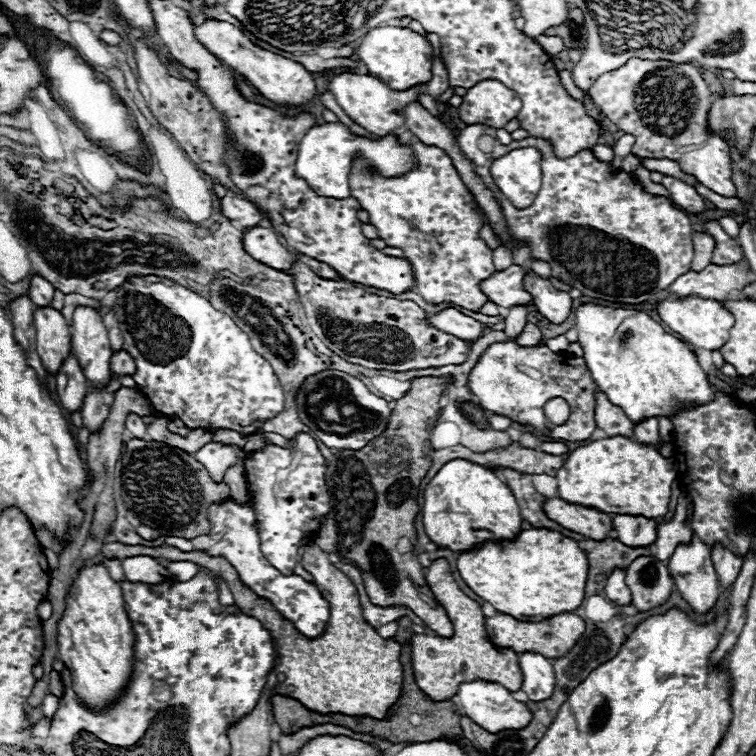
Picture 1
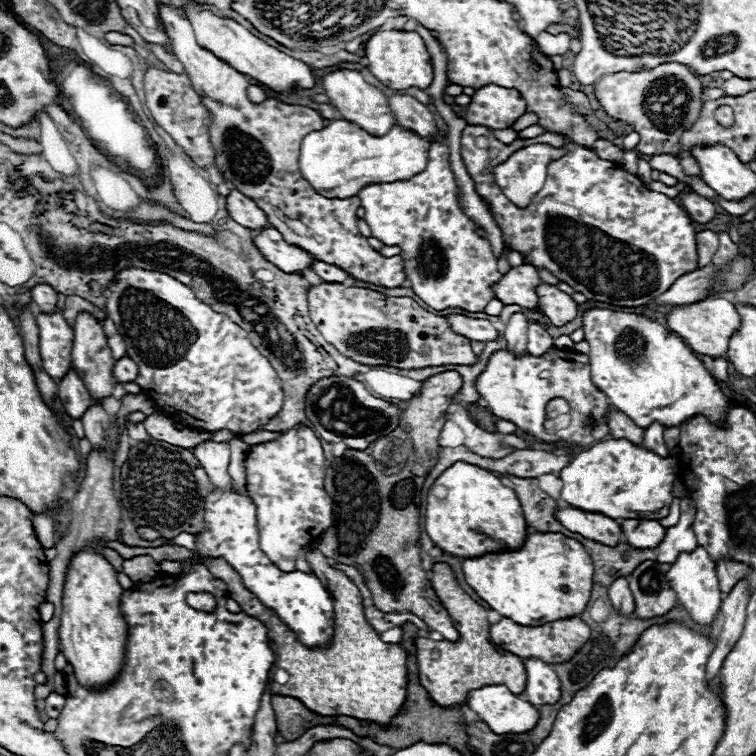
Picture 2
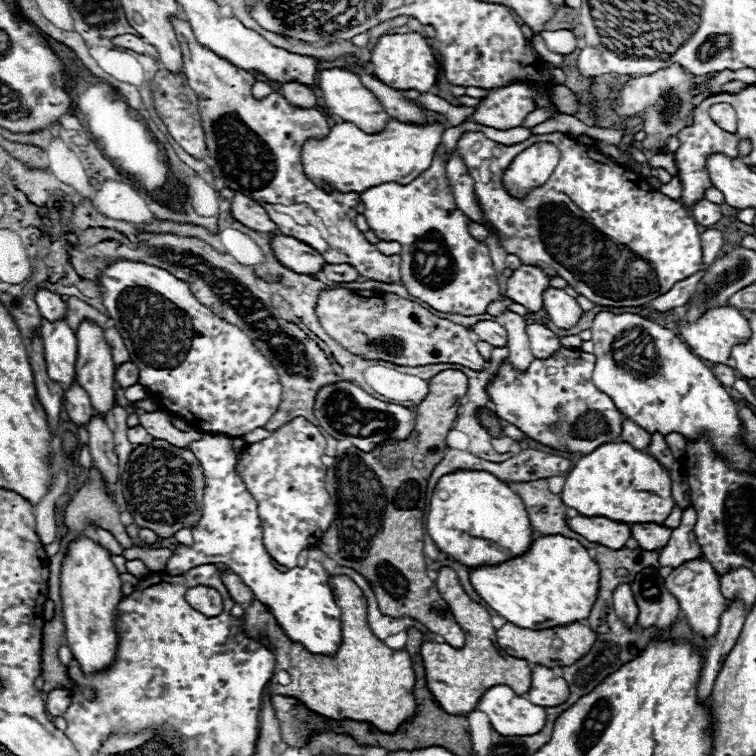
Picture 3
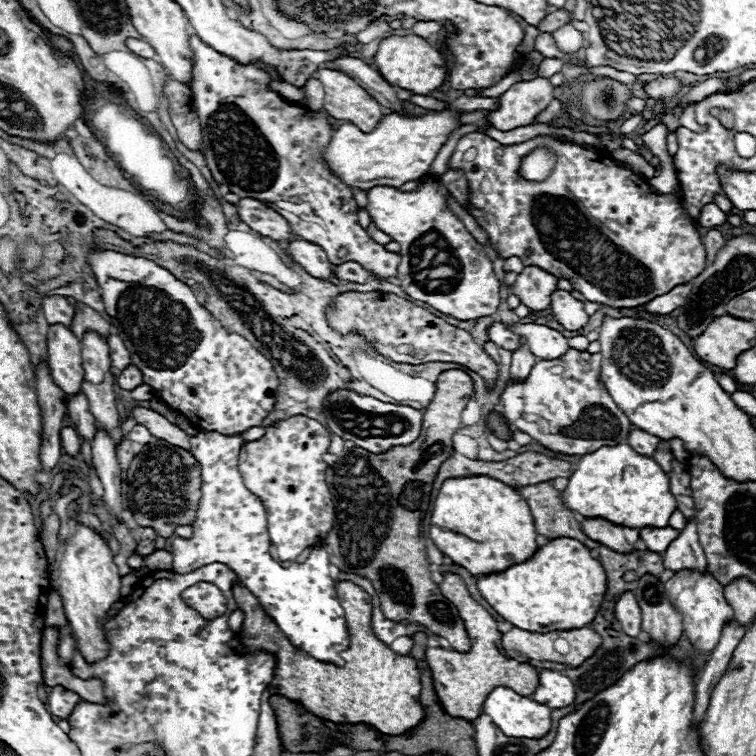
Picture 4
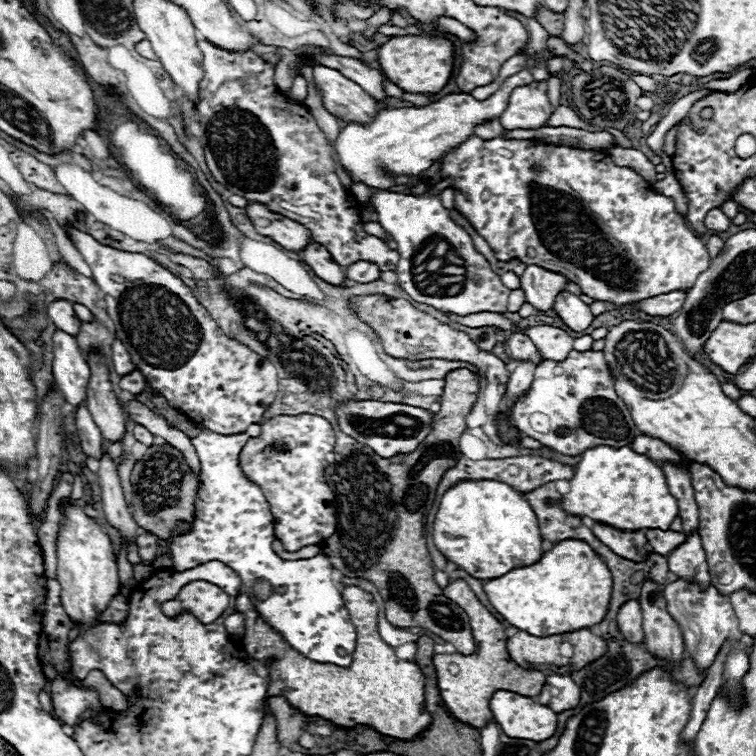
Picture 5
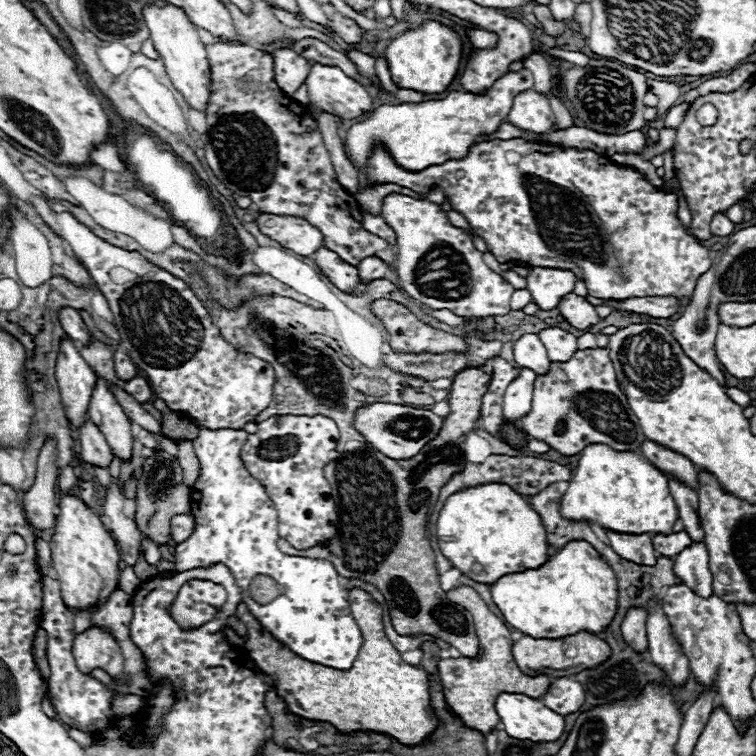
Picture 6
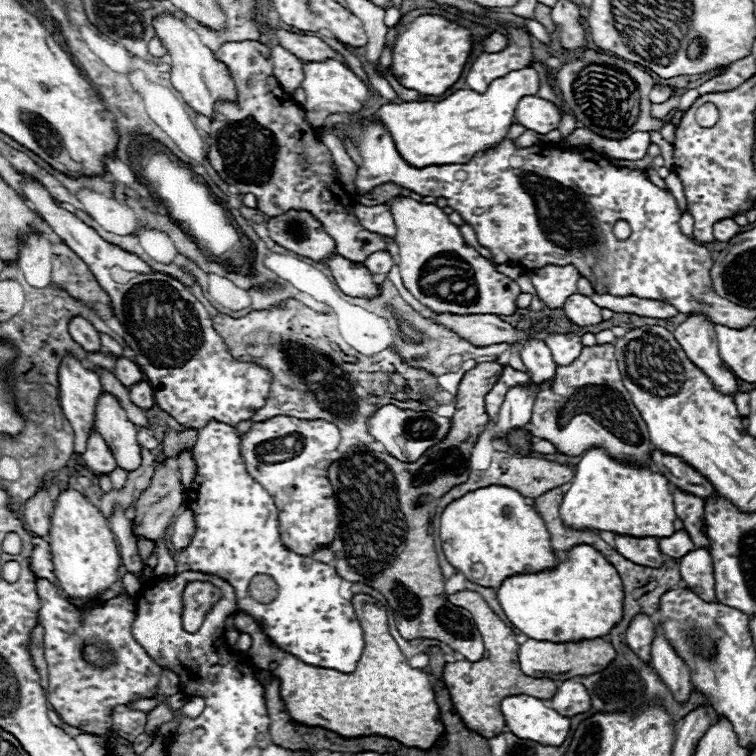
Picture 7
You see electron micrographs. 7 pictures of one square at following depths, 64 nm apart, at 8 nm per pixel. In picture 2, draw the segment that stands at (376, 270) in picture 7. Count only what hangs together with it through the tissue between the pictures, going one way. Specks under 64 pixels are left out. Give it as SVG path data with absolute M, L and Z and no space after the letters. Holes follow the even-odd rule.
M312 262L312 270L326 282L344 282L348 278L348 274L344 270L340 270L338 266L332 266L332 264L326 264L326 262Z

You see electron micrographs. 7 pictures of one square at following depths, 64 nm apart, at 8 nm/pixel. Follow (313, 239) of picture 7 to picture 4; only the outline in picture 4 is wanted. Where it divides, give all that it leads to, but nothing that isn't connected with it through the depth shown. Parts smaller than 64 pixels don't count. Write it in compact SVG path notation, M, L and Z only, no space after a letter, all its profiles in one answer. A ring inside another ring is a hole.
M240 198L240 202L236 204L238 208L238 216L244 224L248 224L254 232L262 234L262 236L270 236L276 242L290 242L296 240L298 236L290 234L288 222L284 222L284 218L280 218L272 208L264 206L258 200L252 198Z

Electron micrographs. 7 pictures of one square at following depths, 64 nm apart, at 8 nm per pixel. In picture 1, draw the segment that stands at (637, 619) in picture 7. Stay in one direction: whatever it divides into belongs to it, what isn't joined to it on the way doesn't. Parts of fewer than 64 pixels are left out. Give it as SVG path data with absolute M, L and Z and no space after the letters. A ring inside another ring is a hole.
M614 568L610 572L610 576L606 580L606 586L604 586L604 592L612 602L616 602L620 606L632 602L632 594L630 594L630 588L626 584L626 572L620 570L620 568Z

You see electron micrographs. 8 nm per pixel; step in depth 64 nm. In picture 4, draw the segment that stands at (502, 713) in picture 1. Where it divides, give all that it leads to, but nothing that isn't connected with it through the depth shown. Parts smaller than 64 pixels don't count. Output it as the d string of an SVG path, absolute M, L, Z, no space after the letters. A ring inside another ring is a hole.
M504 686L494 688L486 696L482 710L492 718L504 736L514 738L540 738L550 730L552 724L548 706L520 696Z

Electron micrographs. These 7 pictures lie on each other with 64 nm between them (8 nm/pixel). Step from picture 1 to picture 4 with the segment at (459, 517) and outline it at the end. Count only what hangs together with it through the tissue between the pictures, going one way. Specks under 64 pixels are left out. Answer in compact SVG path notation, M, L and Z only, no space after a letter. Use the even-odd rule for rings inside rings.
M448 478L438 490L430 518L430 538L442 554L464 566L472 576L500 572L528 560L538 548L536 536L534 520L524 498L496 478Z

